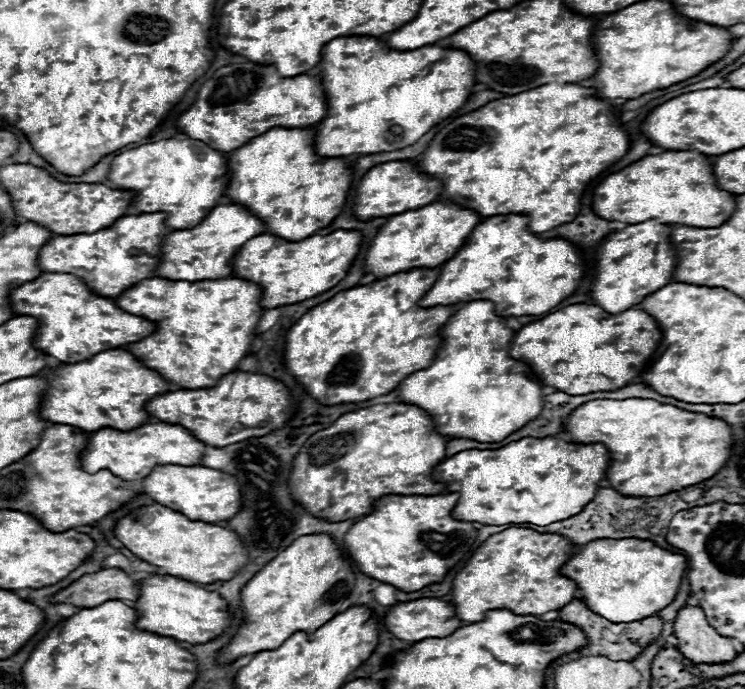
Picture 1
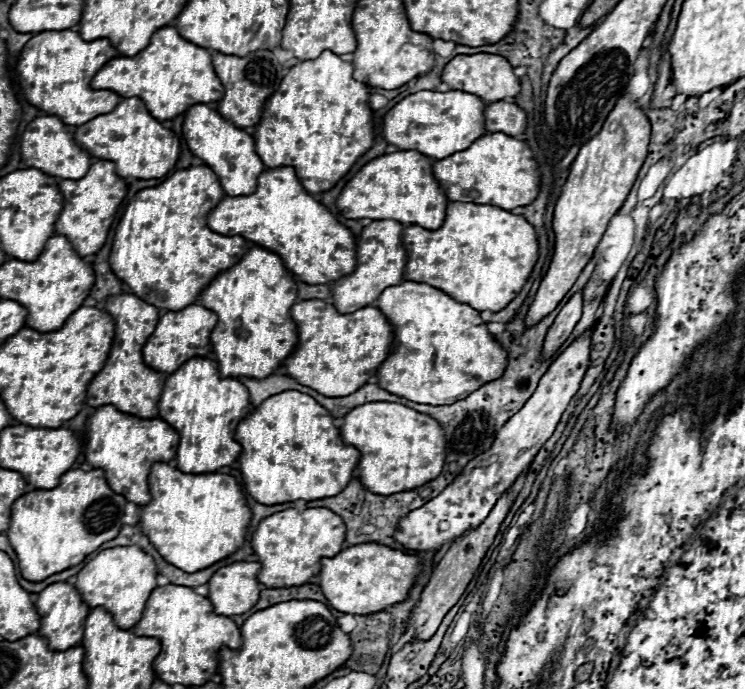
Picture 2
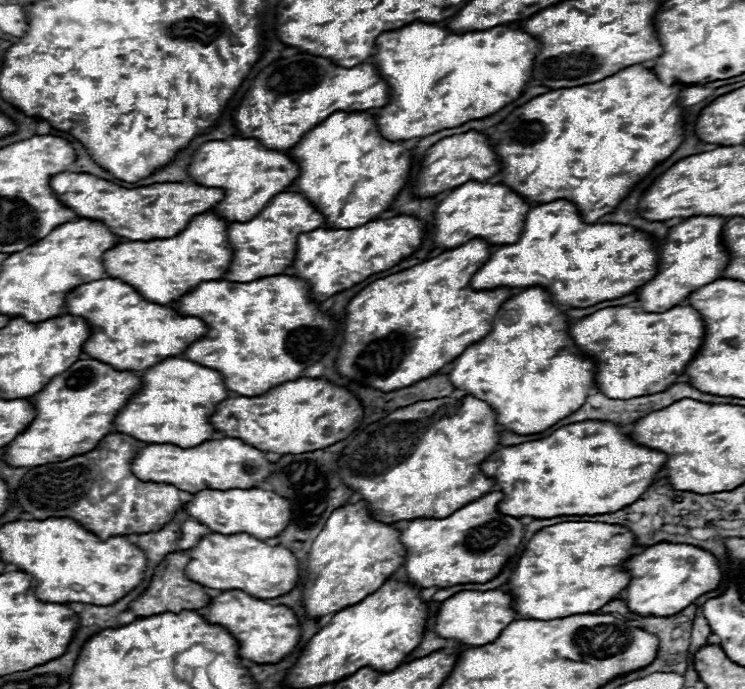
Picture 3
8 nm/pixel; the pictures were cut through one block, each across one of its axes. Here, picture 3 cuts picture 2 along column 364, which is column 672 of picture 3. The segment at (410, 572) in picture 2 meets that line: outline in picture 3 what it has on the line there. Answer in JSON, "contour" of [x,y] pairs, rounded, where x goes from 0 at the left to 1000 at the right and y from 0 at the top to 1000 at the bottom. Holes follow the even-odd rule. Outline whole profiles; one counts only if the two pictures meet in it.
{"contour":[[[883,787],[864,795],[859,804],[843,810],[835,824],[846,833],[846,848],[838,853],[835,871],[840,874],[843,885],[856,894],[875,891],[889,897],[907,891],[926,880],[937,865],[961,856],[969,842],[966,821],[953,801],[937,792],[915,792],[897,787]]]}

